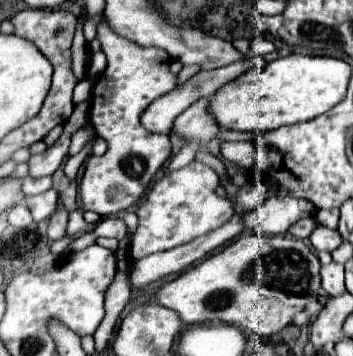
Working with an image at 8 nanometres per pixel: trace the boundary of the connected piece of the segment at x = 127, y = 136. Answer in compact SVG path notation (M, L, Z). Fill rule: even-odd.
M100 23L98 41L106 53L108 67L98 77L92 95L90 123L96 133L106 139L108 151L102 157L90 155L86 171L80 181L80 197L86 211L96 211L102 217L128 209L148 189L156 171L170 157L168 135L154 135L140 125L140 115L158 97L170 93L176 87L176 75L170 73L170 57L156 47L140 47L116 35L108 23Z

